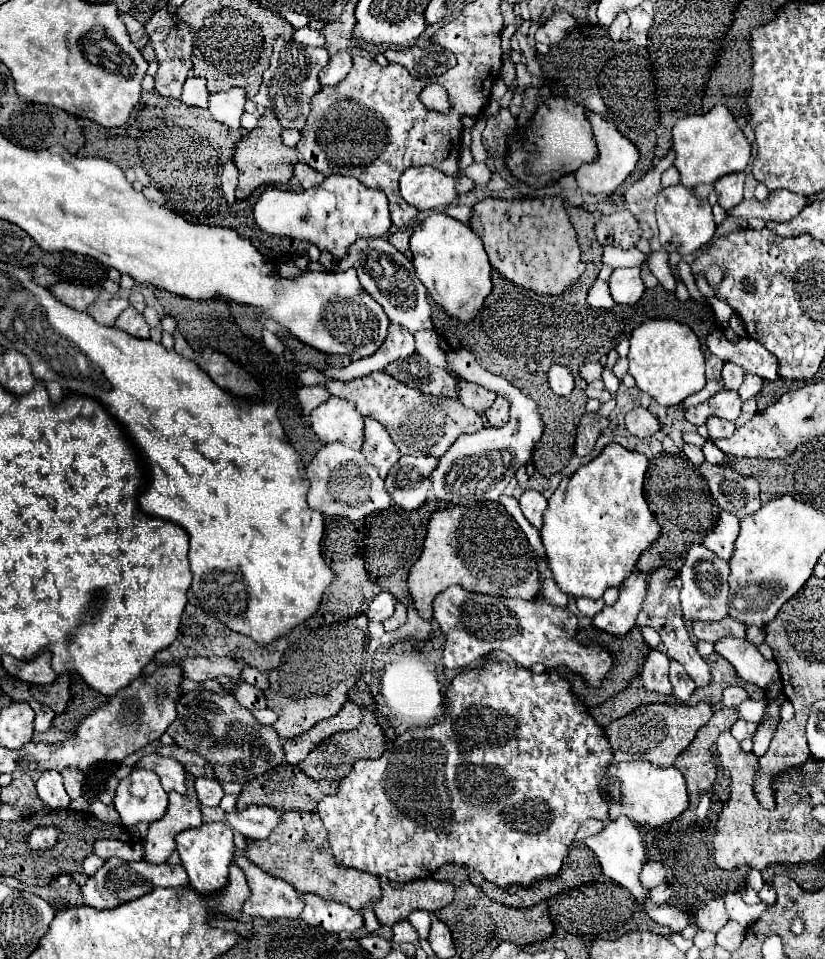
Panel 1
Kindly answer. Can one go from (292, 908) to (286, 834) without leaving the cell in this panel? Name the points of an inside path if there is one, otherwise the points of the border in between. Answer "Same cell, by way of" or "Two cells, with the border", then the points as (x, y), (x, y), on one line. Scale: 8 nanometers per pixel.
Two cells, with the border (243, 851), (246, 858), (254, 862), (258, 868), (276, 878), (285, 880), (303, 895)

